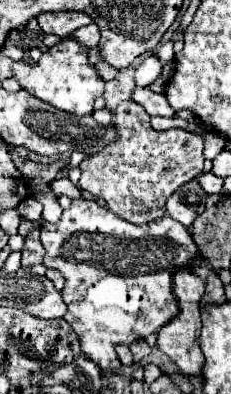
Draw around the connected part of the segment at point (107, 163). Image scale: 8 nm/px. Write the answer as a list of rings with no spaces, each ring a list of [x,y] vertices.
[[[135,101],[121,103],[115,111],[119,141],[101,153],[81,161],[81,189],[97,199],[105,199],[107,207],[133,225],[145,225],[165,215],[165,201],[177,187],[195,179],[203,171],[203,137],[183,129],[155,131],[149,113]]]

